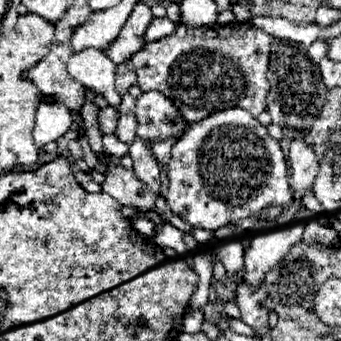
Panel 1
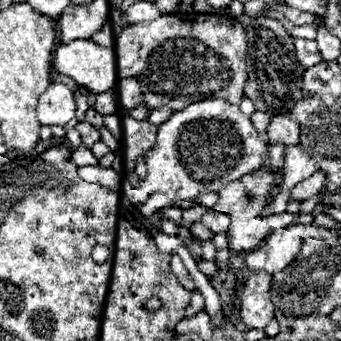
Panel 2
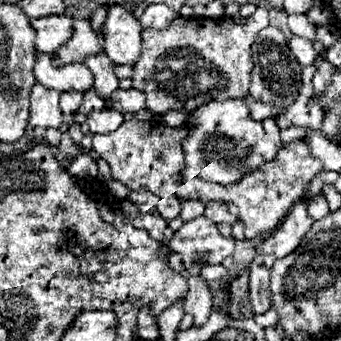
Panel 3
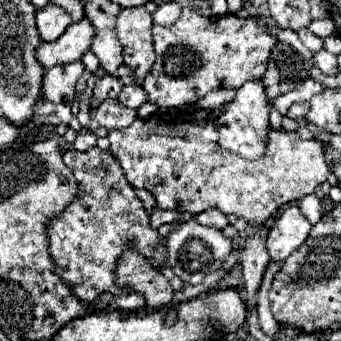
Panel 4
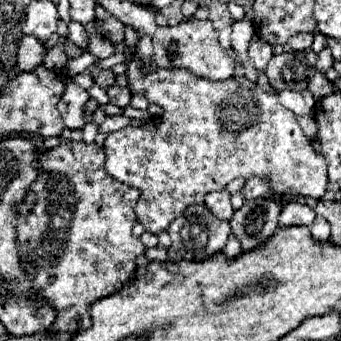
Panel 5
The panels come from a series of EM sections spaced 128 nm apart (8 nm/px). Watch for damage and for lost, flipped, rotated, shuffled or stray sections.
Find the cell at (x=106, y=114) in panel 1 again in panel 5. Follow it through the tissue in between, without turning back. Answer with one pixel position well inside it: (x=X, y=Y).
(x=104, y=78)

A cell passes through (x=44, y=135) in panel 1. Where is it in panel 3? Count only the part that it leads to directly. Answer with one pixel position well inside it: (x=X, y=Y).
(x=44, y=103)

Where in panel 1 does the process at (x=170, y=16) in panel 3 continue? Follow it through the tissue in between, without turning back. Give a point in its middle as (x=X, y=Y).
(x=159, y=29)

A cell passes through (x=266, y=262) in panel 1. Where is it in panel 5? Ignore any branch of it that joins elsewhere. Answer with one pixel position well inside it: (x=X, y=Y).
(x=300, y=214)

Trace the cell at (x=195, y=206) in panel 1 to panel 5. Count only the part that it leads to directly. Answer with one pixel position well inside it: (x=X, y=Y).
(x=261, y=54)

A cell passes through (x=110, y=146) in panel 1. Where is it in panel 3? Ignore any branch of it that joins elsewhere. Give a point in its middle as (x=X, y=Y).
(x=108, y=121)

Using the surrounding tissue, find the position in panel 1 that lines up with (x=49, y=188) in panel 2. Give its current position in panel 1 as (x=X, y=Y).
(x=32, y=191)

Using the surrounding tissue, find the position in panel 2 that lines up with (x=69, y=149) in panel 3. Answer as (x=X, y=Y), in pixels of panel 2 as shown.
(x=83, y=142)

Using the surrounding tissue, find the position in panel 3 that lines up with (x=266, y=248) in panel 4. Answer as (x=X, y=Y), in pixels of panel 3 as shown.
(x=270, y=243)

